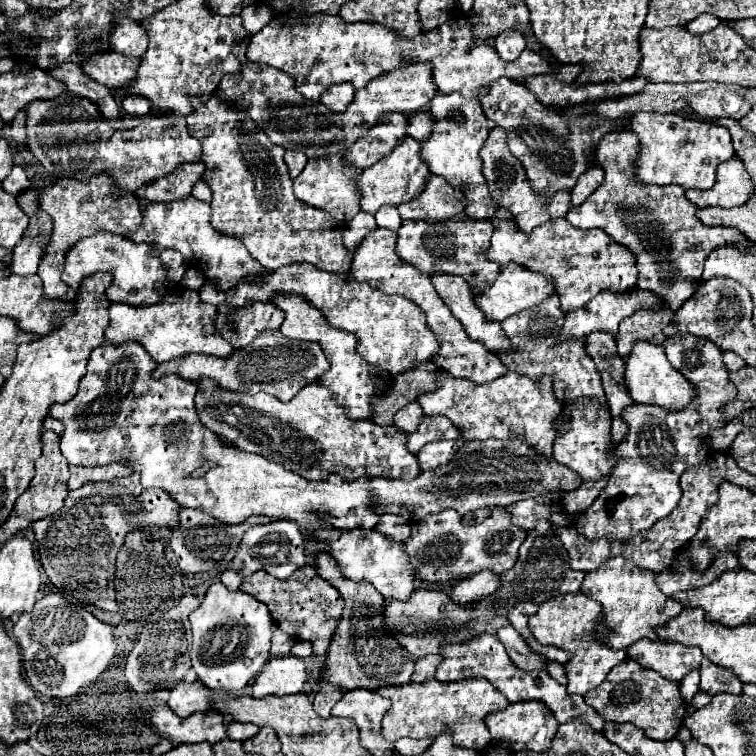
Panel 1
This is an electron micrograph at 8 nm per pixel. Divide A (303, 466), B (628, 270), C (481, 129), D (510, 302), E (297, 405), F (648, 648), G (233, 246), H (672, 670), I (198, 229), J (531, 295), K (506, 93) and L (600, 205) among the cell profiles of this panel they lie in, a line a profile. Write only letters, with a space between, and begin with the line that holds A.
A E
B
C
D J
F H
G I
K
L

